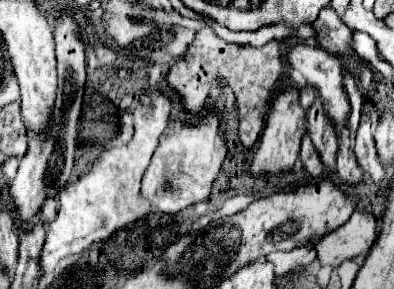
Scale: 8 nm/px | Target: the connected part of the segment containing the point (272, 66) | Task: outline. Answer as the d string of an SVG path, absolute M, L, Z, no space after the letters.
M202 29L196 35L194 45L190 45L190 49L184 53L184 61L180 57L172 65L168 73L168 83L172 89L176 89L182 95L184 107L192 115L196 115L206 107L208 93L212 87L218 87L218 79L228 81L238 103L238 115L240 115L238 137L242 145L252 147L260 137L262 119L268 113L268 97L274 91L274 83L282 79L282 71L284 71L282 55L284 51L276 41L270 41L264 47L242 47L222 41L220 37L214 35L212 29Z

